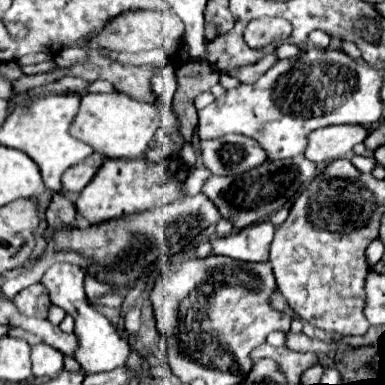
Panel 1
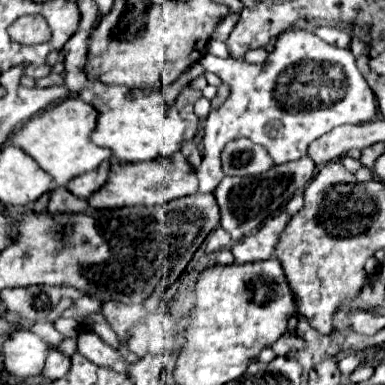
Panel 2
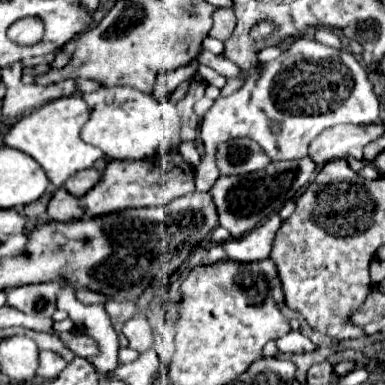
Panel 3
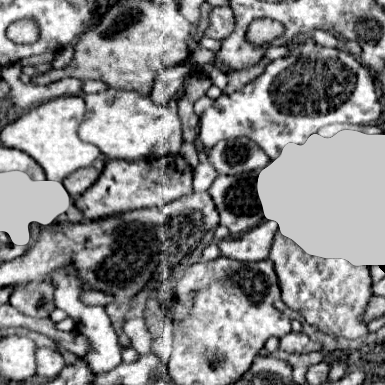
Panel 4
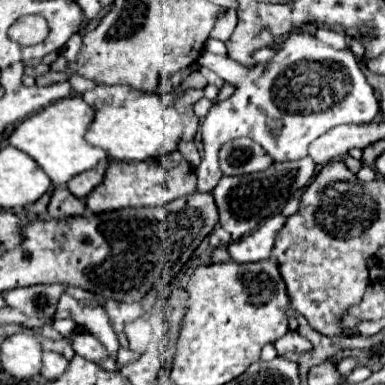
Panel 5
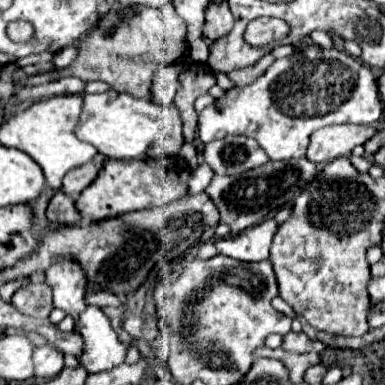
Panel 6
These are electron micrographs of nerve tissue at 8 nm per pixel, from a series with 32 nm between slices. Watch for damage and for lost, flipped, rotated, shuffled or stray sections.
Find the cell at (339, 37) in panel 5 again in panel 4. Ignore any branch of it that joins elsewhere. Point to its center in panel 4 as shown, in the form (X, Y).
(323, 38)

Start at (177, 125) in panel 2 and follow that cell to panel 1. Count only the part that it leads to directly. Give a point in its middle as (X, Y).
(116, 125)

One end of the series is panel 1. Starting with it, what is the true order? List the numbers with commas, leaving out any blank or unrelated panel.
1, 6, 4, 3, 5, 2

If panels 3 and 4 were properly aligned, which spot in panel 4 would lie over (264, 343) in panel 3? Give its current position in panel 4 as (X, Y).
(264, 343)

